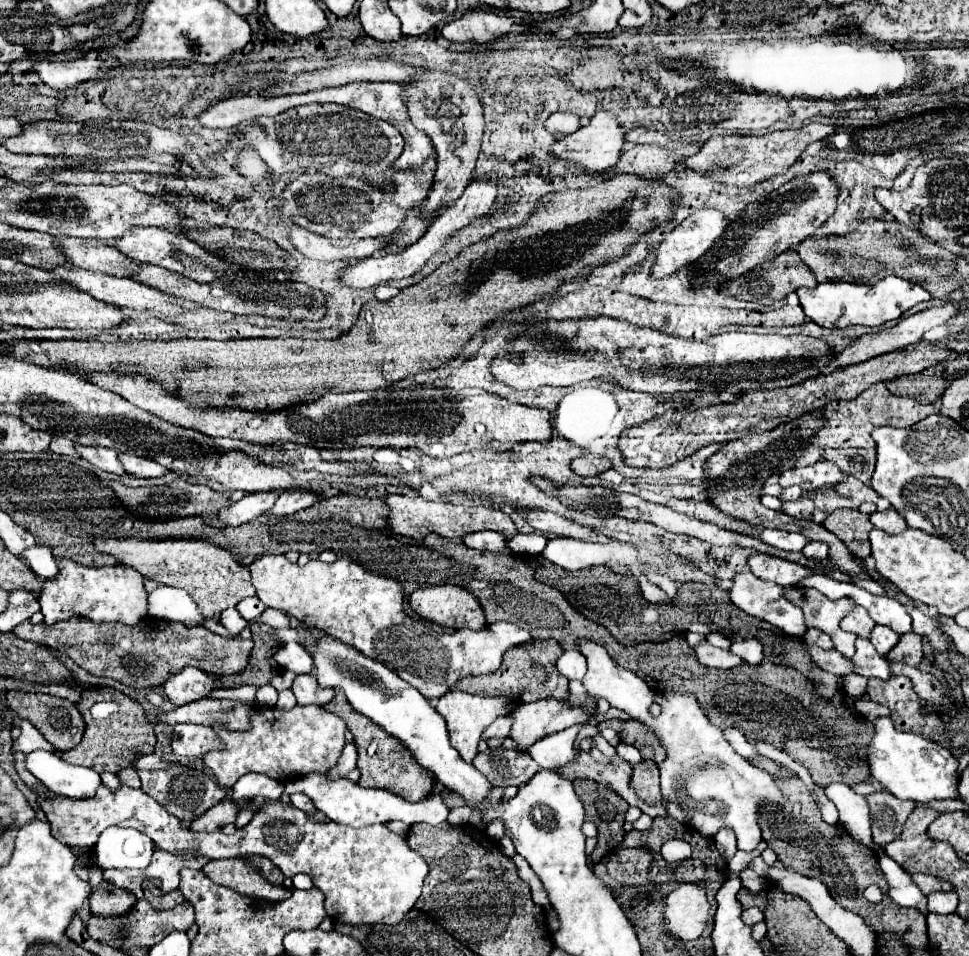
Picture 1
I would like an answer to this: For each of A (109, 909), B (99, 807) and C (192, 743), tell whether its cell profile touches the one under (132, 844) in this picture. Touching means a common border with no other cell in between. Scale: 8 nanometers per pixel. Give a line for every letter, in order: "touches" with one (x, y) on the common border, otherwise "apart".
A: touches (98, 866)
B: touches (127, 827)
C: apart

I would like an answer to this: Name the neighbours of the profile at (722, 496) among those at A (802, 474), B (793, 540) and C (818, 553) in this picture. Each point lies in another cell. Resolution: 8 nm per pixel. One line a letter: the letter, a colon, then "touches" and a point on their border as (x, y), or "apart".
A: touches (786, 469)
B: touches (788, 531)
C: touches (821, 541)

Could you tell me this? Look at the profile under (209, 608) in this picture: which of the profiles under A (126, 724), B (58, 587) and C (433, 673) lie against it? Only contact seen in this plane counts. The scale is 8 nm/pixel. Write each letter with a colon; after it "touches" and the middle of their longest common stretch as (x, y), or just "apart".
A: apart
B: touches (135, 569)
C: touches (251, 581)

